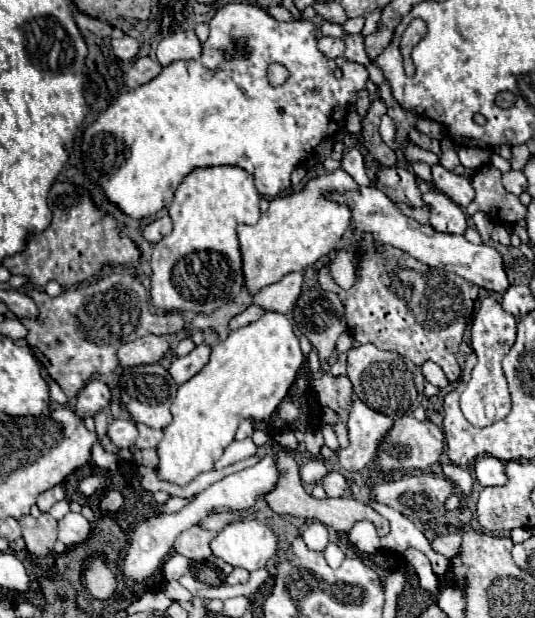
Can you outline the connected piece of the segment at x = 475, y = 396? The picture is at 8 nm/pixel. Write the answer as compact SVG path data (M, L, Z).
M484 297L480 301L480 309L474 315L472 321L472 331L470 331L470 343L474 353L478 355L478 363L472 371L472 377L460 397L462 413L464 417L474 425L474 427L488 427L500 419L504 419L510 413L510 391L506 383L506 375L502 371L502 359L510 351L516 339L516 319L514 315L506 313L504 307L492 297Z

